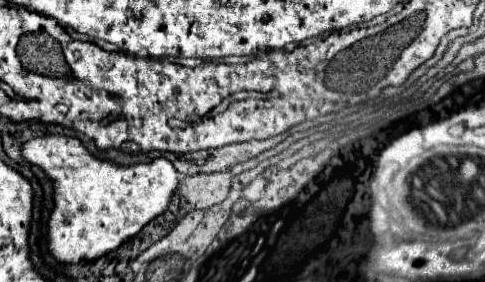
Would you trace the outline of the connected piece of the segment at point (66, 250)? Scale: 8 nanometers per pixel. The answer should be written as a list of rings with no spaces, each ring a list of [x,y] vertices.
[[[58,133],[26,141],[22,157],[40,167],[54,185],[48,253],[64,265],[96,261],[132,239],[148,221],[164,213],[180,179],[180,173],[164,157],[124,167],[114,161],[96,159],[78,137]]]

